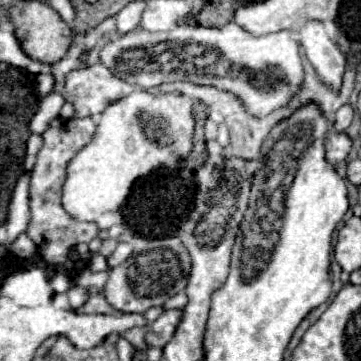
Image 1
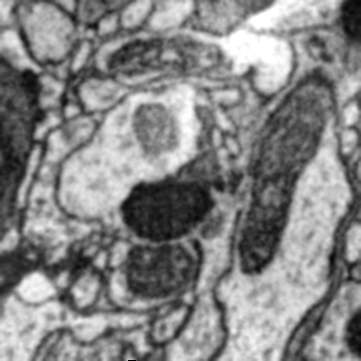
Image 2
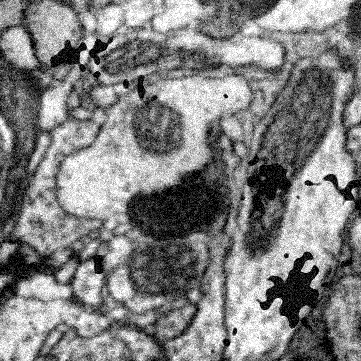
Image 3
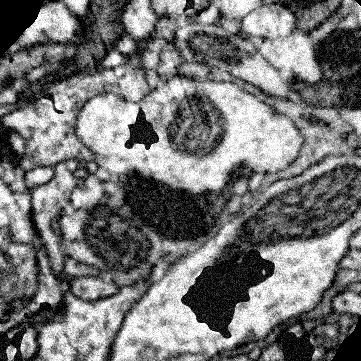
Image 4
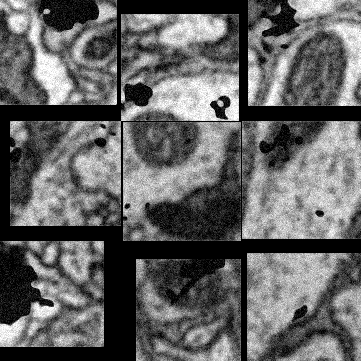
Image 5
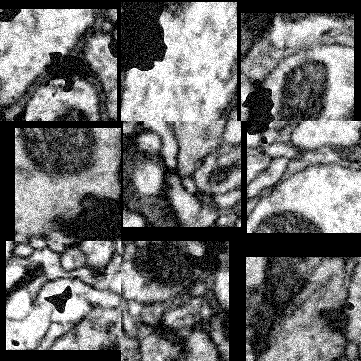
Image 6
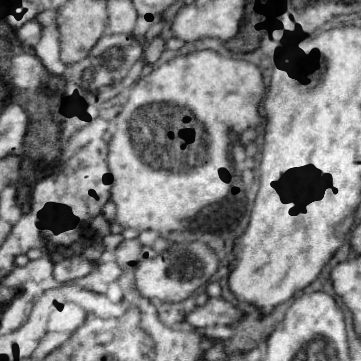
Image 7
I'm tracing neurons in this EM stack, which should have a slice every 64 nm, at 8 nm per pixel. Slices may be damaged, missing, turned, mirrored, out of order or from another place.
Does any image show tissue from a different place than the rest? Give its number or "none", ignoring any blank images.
none

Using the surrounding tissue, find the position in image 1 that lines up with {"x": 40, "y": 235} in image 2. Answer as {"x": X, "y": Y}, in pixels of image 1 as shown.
{"x": 40, "y": 235}

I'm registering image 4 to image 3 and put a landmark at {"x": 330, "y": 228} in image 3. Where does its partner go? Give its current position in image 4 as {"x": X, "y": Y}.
{"x": 266, "y": 312}

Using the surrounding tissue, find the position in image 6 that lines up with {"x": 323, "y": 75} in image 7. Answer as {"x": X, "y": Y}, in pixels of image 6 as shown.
{"x": 316, "y": 87}

